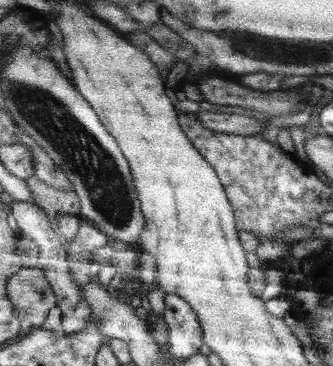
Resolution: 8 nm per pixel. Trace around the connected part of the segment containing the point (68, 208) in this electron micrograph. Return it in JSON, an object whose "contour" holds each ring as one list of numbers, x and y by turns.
{"contour":[[35,175,25,179,25,181,29,189,31,189,34,203,45,211,53,231,59,235,63,246,68,247,70,245,69,241,63,238,60,231,58,231,58,217,63,215,75,216,80,213,80,199,78,195,73,190,67,191,53,187]]}

